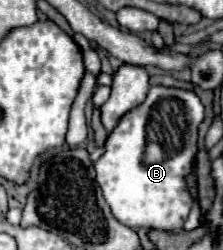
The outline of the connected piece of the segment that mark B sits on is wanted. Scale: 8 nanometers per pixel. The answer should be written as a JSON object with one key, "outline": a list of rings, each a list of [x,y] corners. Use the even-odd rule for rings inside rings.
{"outline":[[[152,86],[146,100],[128,112],[106,140],[106,152],[94,164],[108,206],[118,222],[130,228],[156,228],[180,232],[192,208],[186,186],[196,152],[198,126],[204,120],[204,106],[192,90]]]}

